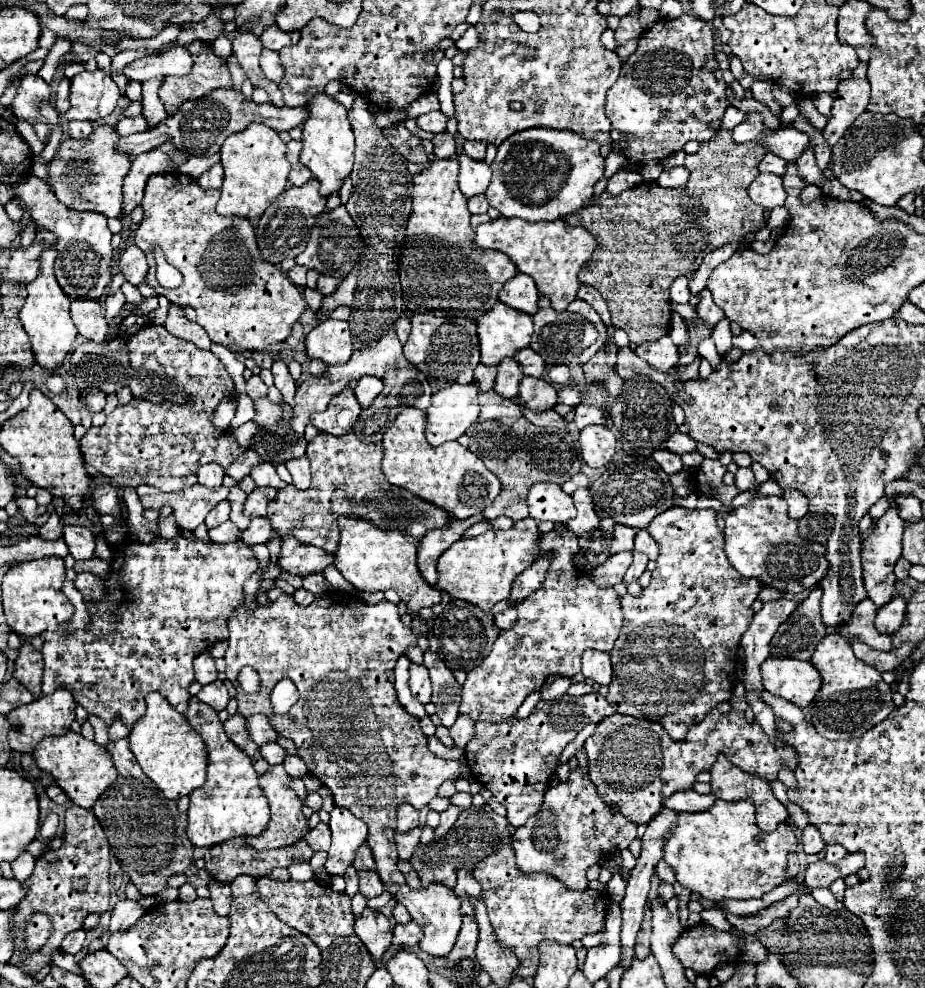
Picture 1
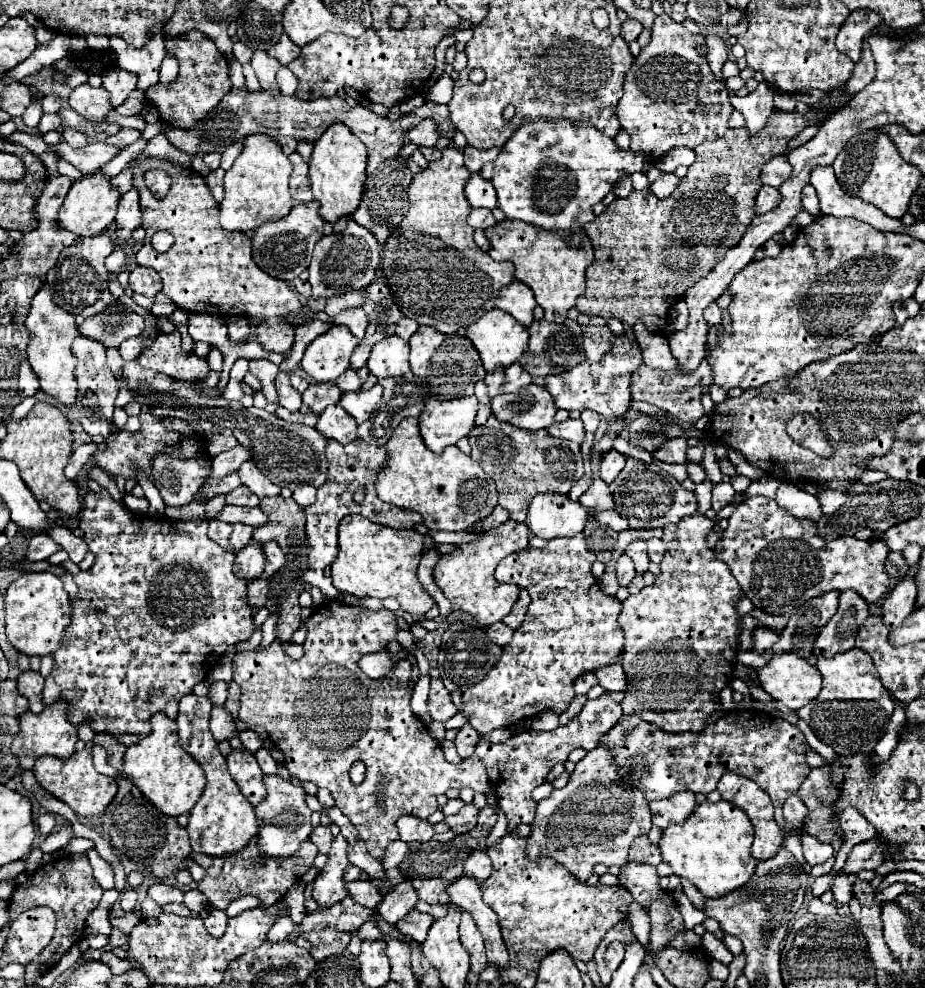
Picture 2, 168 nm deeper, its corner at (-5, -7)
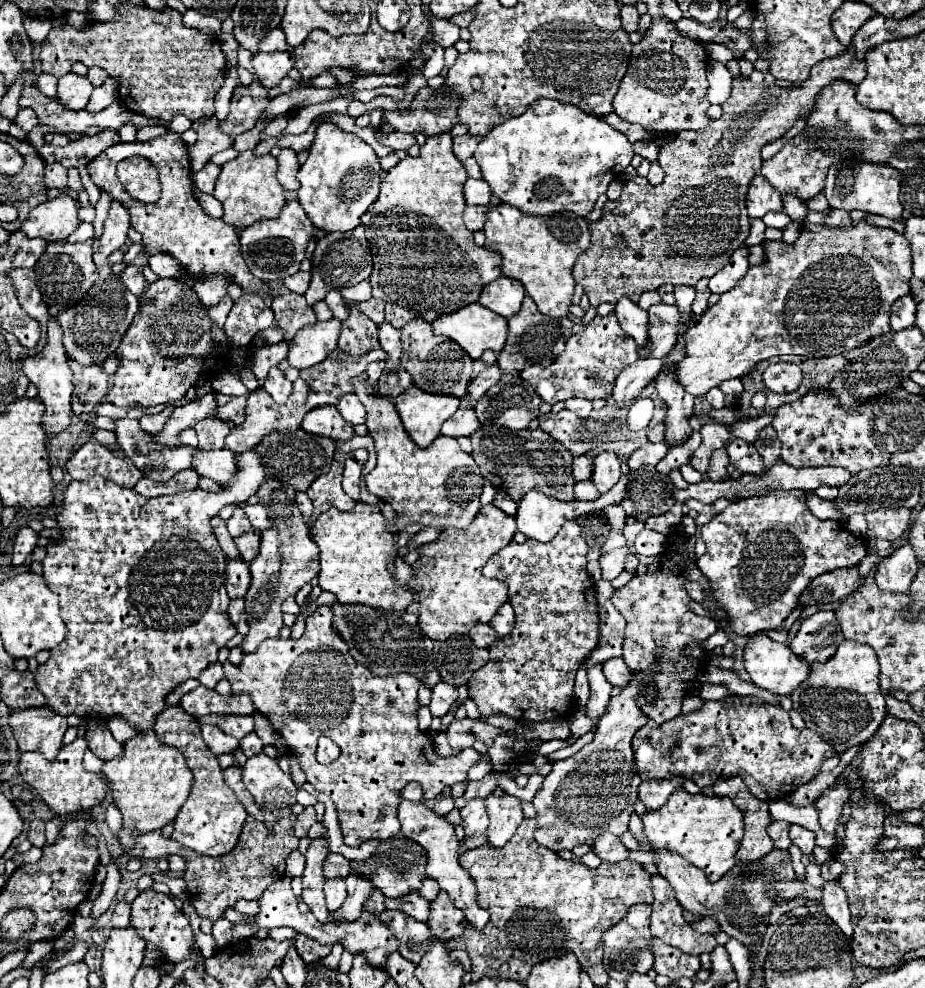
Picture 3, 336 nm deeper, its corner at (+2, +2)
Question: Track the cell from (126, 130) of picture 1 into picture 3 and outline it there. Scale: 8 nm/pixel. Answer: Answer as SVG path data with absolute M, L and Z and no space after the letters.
M112 129L100 131L94 137L78 137L70 141L66 147L54 147L44 145L38 149L38 155L44 159L44 163L62 163L68 167L82 167L94 157L98 157L106 147L116 145L120 141L120 135Z

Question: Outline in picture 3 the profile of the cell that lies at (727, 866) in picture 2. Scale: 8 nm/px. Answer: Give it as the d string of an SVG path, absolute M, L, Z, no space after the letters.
M676 789L660 809L646 811L642 823L652 847L680 853L686 861L694 863L694 867L702 869L710 883L722 879L734 867L734 855L744 833L742 815L738 815L738 809L730 799L718 799L716 795L706 797L702 793L692 795L684 789Z

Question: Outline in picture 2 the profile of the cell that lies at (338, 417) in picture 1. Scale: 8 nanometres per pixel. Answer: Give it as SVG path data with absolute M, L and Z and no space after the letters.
M340 403L329 405L319 416L315 430L325 438L333 438L339 444L349 444L357 438L357 422L349 416Z

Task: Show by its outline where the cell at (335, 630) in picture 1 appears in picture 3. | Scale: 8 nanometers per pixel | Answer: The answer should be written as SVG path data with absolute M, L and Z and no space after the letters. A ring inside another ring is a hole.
M328 609L328 613L314 613L314 615L306 617L306 631L304 631L304 635L302 635L300 639L296 639L296 641L294 641L294 639L282 639L282 637L270 639L270 641L268 641L268 647L266 647L264 651L262 651L262 645L258 645L258 649L256 649L254 653L244 655L242 667L234 667L232 663L226 663L226 665L224 665L224 675L226 675L226 679L232 683L232 693L240 693L240 691L250 693L250 697L254 699L254 707L256 707L256 709L272 723L272 727L286 739L288 751L294 753L294 755L298 757L298 761L300 761L300 765L302 765L302 771L304 771L304 775L306 775L306 781L308 781L316 791L326 793L326 795L332 797L334 807L336 807L336 811L338 811L338 821L340 821L340 831L342 831L344 843L346 843L348 847L358 847L358 845L362 845L362 843L368 841L368 839L378 839L378 841L392 839L392 837L400 831L400 823L398 823L398 819L396 819L396 809L398 809L398 805L400 805L400 801L402 801L402 795L400 795L400 793L402 793L402 789L404 789L410 781L418 781L418 783L422 785L422 789L424 789L424 799L434 799L434 797L438 797L438 795L442 793L444 787L454 785L454 783L460 783L460 781L466 781L468 769L480 759L480 755L478 755L474 749L462 749L462 751L460 751L458 755L454 755L454 757L446 757L446 759L444 759L444 757L438 757L436 751L434 751L434 747L432 747L430 735L428 735L428 733L422 733L422 731L418 729L416 715L418 715L420 705L418 705L418 701L416 701L416 693L418 693L420 683L414 681L414 675L408 675L408 673L398 673L398 675L388 675L388 677L376 677L376 675L372 675L366 667L358 665L358 663L348 655L348 645L346 645L346 641L330 627L330 623L332 623L330 609ZM320 735L330 737L330 739L340 747L340 751L342 751L340 757L338 757L336 761L332 761L330 765L320 765L316 759L316 741L318 741Z

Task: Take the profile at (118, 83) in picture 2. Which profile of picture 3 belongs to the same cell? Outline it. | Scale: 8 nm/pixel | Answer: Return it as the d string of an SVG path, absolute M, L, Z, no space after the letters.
M108 77L108 81L102 87L94 89L94 93L92 93L92 97L90 97L88 105L86 105L86 111L98 113L98 111L106 109L114 101L118 101L118 83L114 83L114 79Z

